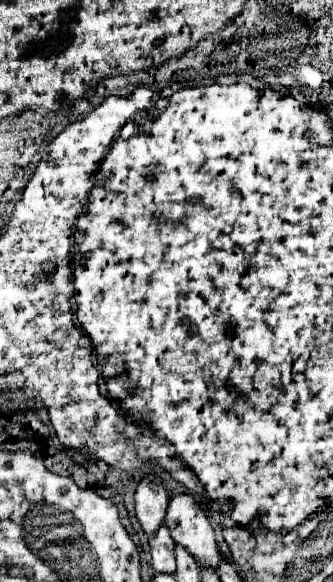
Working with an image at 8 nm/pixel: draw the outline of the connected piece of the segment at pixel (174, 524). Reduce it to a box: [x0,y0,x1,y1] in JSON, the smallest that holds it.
[165,494,219,566]

